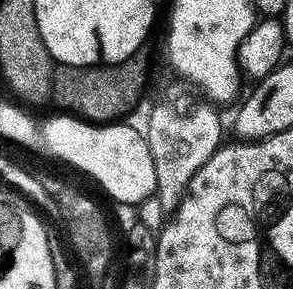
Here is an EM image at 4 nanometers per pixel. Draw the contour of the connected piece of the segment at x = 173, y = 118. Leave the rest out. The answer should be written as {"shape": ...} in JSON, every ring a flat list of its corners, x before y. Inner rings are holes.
{"shape":[[180,86,184,87,165,89,164,96,153,105,152,112,148,115,148,131,146,130,150,157,154,161,154,198,162,201,162,209,166,213,175,212,194,173,198,173,198,169,202,169,202,165,214,157,225,138,220,115,216,112,219,110,191,86]]}

